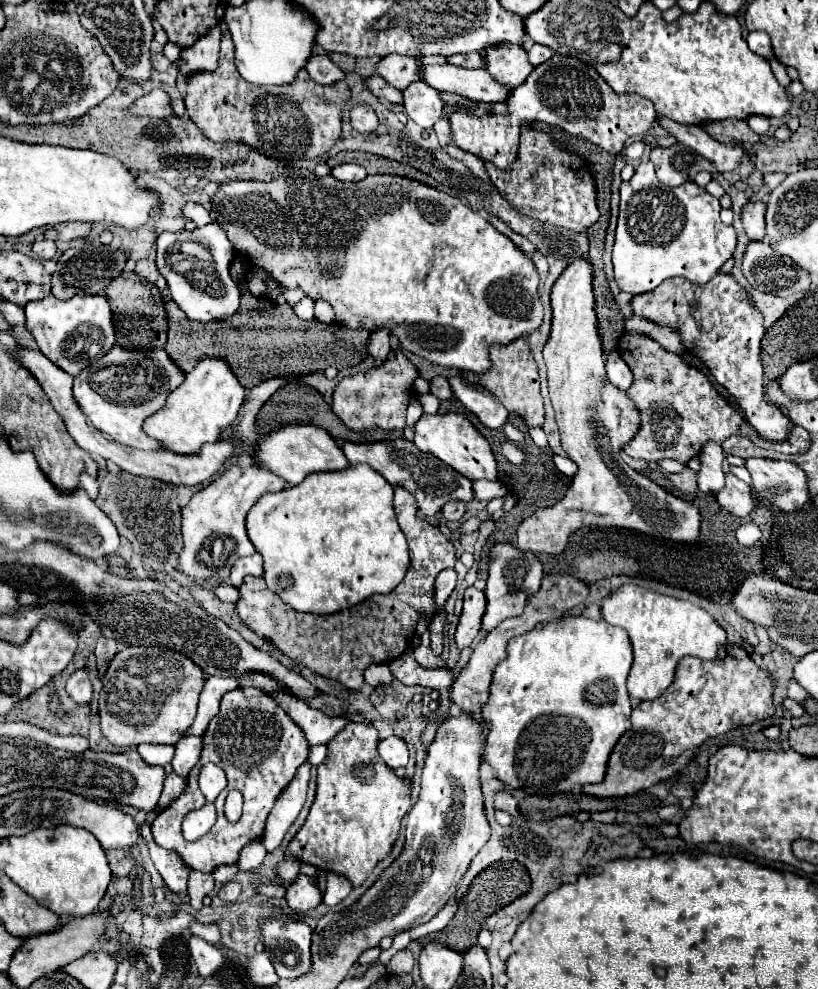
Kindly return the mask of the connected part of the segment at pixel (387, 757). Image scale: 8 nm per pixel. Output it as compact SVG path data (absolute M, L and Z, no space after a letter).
M390 736L386 740L380 740L378 744L378 754L380 758L392 768L400 768L400 766L406 766L408 764L408 748L406 748L406 742L396 738L396 736Z

